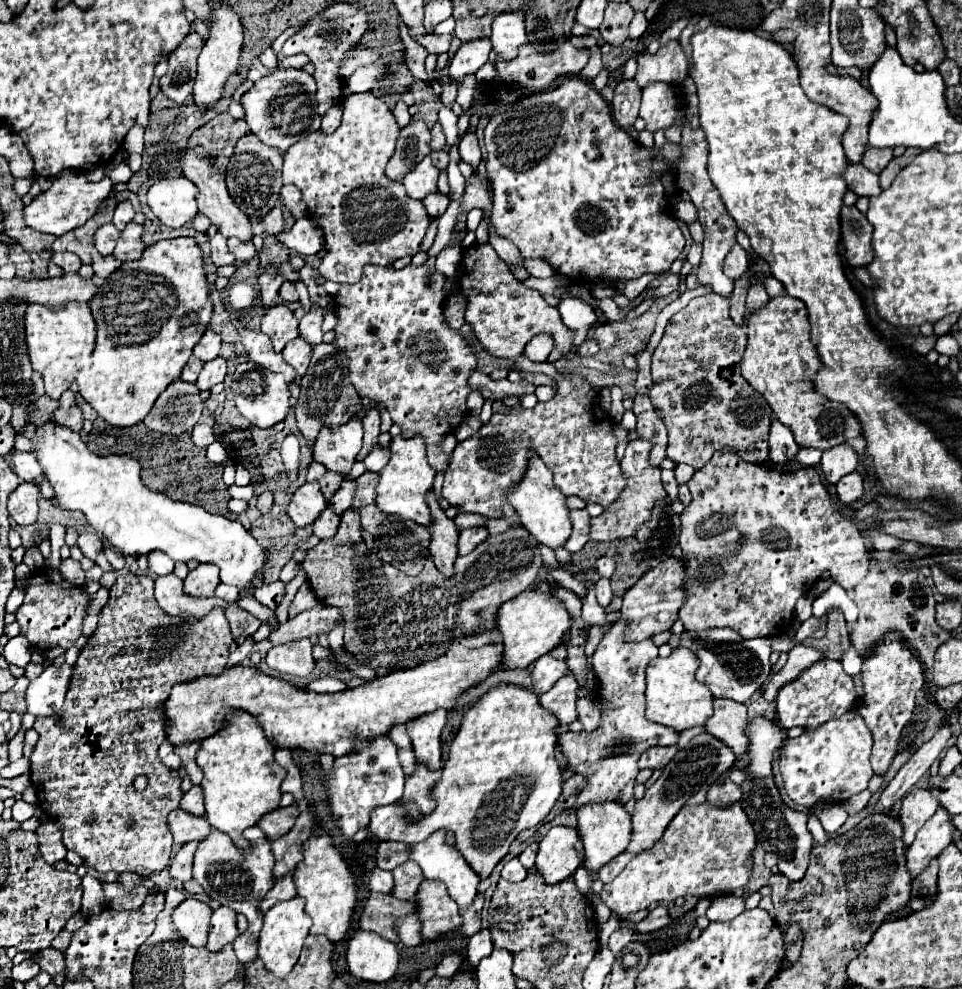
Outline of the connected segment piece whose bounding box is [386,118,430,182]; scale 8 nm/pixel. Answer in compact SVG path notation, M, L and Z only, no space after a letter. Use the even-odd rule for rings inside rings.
M412 118L412 122L400 130L396 152L388 162L386 176L394 182L402 182L402 178L422 162L424 156L430 154L430 130L420 118Z

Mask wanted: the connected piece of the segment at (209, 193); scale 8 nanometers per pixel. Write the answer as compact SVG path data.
M228 112L218 114L214 120L210 120L206 126L202 126L200 130L196 130L192 134L192 138L188 140L188 148L184 152L182 158L182 168L184 168L184 176L188 180L192 180L200 194L198 194L198 208L204 216L208 216L212 220L214 226L218 226L218 230L230 238L236 236L240 240L250 240L252 238L252 224L250 220L246 220L246 216L242 216L242 212L238 212L238 206L234 204L234 200L230 200L230 194L226 190L226 164L230 162L230 156L234 154L236 142L246 136L250 132L248 124L244 120L236 120L232 118Z

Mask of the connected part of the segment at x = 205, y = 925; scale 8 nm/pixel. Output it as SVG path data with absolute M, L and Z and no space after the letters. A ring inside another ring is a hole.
M190 898L190 900L184 900L178 908L174 908L172 922L188 944L202 948L208 942L210 916L212 916L212 908L208 904L198 902L196 898Z

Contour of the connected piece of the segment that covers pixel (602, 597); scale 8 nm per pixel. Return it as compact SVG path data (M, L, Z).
M600 578L600 580L596 582L596 598L598 598L598 604L604 606L604 608L612 602L614 592L612 592L612 588L610 588L610 580L608 580L608 578Z

